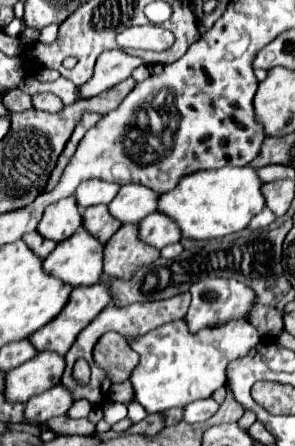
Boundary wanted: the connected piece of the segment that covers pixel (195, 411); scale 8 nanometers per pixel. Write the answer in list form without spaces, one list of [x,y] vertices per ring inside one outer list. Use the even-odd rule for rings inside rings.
[[[211,397],[209,399],[201,399],[197,403],[189,403],[183,409],[183,419],[187,423],[201,423],[201,421],[207,421],[217,409],[219,409],[219,405]]]

